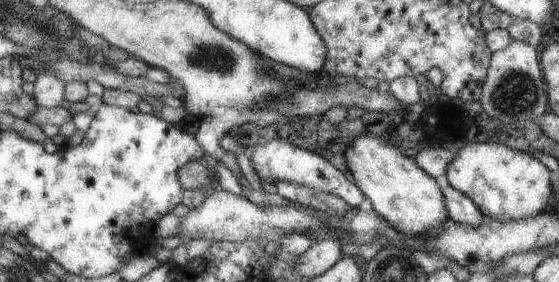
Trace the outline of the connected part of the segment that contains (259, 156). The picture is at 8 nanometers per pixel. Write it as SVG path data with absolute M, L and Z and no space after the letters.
M282 139L264 141L262 145L248 147L246 152L252 169L260 182L274 184L285 180L286 182L305 186L318 192L330 193L330 195L342 199L350 208L366 205L366 198L355 187L354 181L316 152L307 151L306 148L302 147L295 147L288 140Z

